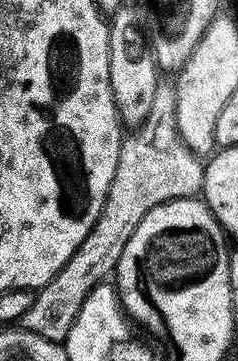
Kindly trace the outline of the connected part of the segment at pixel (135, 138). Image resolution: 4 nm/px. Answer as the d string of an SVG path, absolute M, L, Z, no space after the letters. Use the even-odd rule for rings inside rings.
M158 83L151 110L147 110L147 118L121 141L119 166L115 166L115 178L111 180L107 202L103 204L91 234L83 238L83 246L71 254L67 266L63 266L63 270L59 270L59 274L55 274L55 278L51 278L51 282L47 282L47 286L34 295L31 310L27 310L19 321L25 331L34 332L53 343L64 342L87 296L97 284L108 281L116 273L123 246L131 242L131 234L135 234L139 222L143 222L143 218L147 218L155 206L202 195L205 164L202 157L194 154L178 136L176 110L176 87L172 83Z

